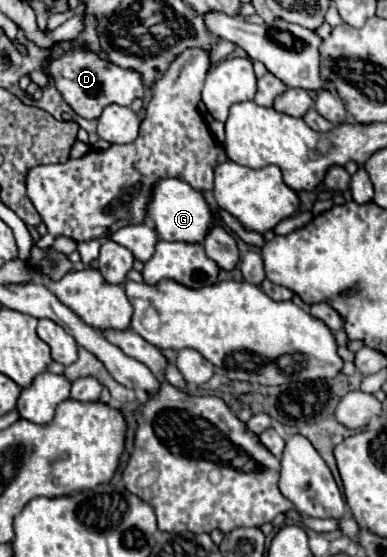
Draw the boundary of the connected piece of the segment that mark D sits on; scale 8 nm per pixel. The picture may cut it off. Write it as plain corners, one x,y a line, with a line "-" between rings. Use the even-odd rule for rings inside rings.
72,44
62,56
48,60
48,70
54,74
54,84
60,90
64,102
82,118
96,120
100,118
102,110
110,104
118,106
130,106
132,100
144,98
146,86
142,82
142,74
132,68
116,66
104,58
100,58
96,52

